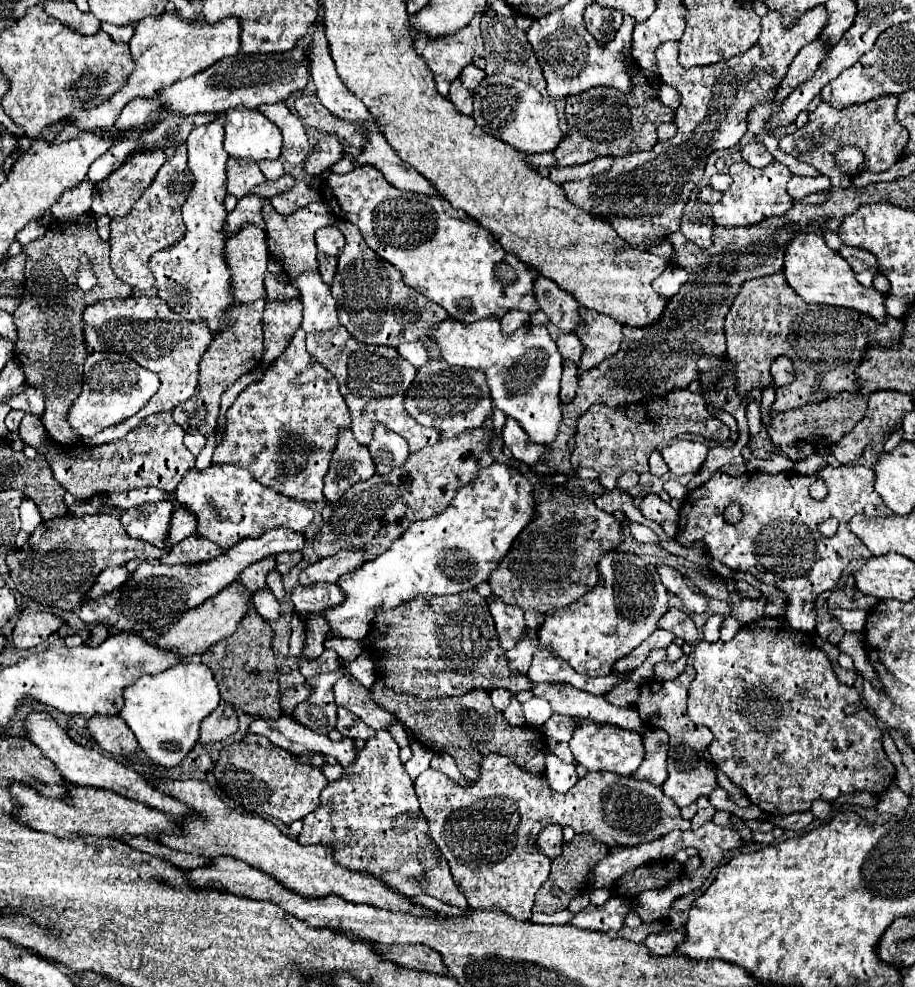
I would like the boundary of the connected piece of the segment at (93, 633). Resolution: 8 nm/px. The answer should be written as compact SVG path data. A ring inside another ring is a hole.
M96 624L96 626L90 630L90 636L88 636L86 644L88 644L88 646L98 646L106 636L108 636L108 628L106 628L104 624Z

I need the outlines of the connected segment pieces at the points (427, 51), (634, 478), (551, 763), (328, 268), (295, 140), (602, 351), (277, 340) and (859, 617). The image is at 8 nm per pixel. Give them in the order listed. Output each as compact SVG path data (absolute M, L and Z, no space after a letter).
M480 12L476 14L476 18L464 26L464 30L458 30L456 32L456 42L446 42L446 38L428 38L424 32L420 32L414 40L414 48L416 52L426 60L430 72L434 74L434 80L436 80L436 88L442 96L448 96L448 88L450 88L450 82L462 72L462 68L466 64L472 62L474 56L484 56L484 42L482 42L482 34L480 34L480 18L484 16L486 12Z
M636 472L622 474L622 476L618 478L618 490L622 490L622 492L630 492L636 484L638 484L638 474L636 474Z
M548 738L546 778L548 778L552 790L556 790L556 792L568 792L568 790L576 784L576 780L578 780L576 768L574 768L574 764L562 762L562 760L554 754L554 748L556 748L556 740L554 740L554 738Z
M318 254L318 264L320 264L320 276L324 278L324 282L330 286L332 278L336 274L336 256L326 256L326 254Z
M282 102L276 104L264 104L256 108L260 114L270 118L282 132L284 136L284 146L282 146L282 158L288 164L300 164L304 162L308 154L308 138L304 132L302 122L298 116L294 116Z
M580 308L580 326L576 326L574 334L584 346L582 358L578 362L578 374L596 368L602 360L620 350L622 326L600 312Z
M300 298L266 302L264 310L264 364L274 362L292 340L292 334L300 328L302 306Z
M830 610L832 616L836 616L846 632L860 632L866 624L866 610Z

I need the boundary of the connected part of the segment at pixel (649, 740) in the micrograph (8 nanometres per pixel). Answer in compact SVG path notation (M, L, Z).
M648 728L642 734L644 740L644 762L632 774L636 780L646 780L654 786L660 786L666 780L666 750L668 750L668 734L664 730Z

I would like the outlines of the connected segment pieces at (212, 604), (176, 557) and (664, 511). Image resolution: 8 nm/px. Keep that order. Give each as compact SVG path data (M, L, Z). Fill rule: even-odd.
M240 580L232 582L232 586L226 586L220 594L208 598L208 602L200 604L198 608L188 610L166 634L158 636L154 642L162 648L172 648L180 656L190 656L190 654L202 654L206 652L212 644L220 642L226 636L232 636L238 622L242 622L244 614L248 614L248 602L252 602L252 596L256 592L250 592Z
M188 536L188 538L180 540L176 546L172 546L170 552L160 562L168 564L168 566L200 564L200 562L208 562L224 552L226 550L220 550L220 546L216 546L214 542L208 542L208 538L204 538L204 536Z
M646 494L642 498L640 512L648 520L654 520L654 522L660 522L660 524L662 522L672 522L672 524L678 522L678 512L668 502L664 502L660 496L656 496L656 494Z

